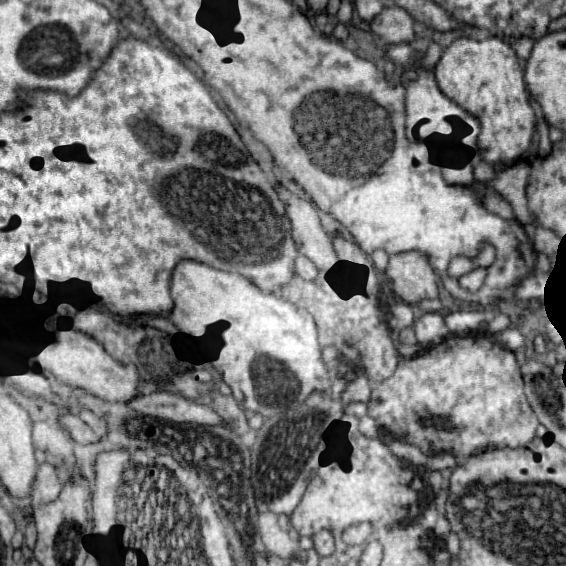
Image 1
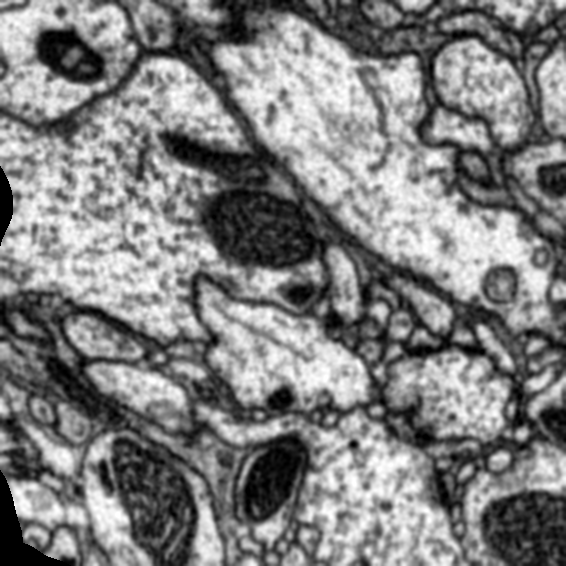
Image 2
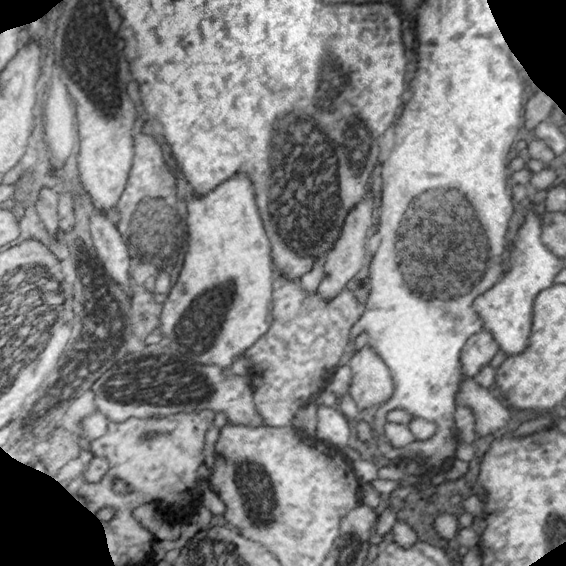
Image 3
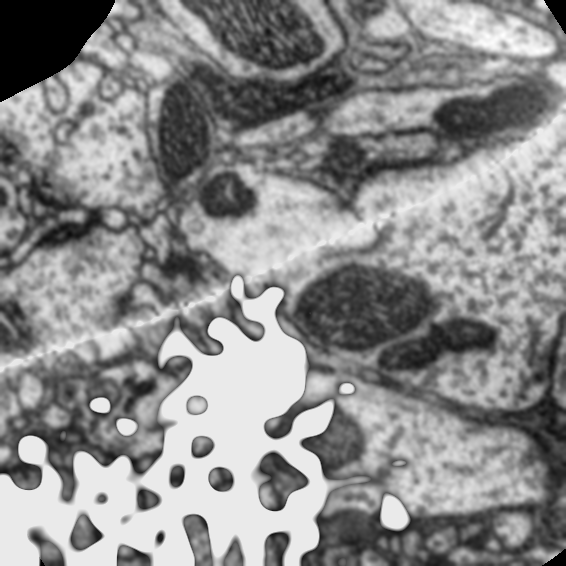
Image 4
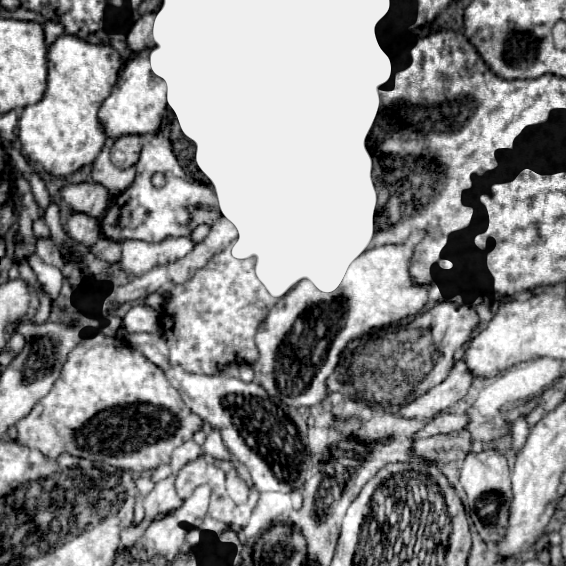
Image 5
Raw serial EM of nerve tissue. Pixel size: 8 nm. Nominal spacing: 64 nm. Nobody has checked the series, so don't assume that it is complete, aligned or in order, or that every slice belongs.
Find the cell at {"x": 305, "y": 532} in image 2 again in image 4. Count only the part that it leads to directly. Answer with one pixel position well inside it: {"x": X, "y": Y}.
{"x": 109, "y": 86}

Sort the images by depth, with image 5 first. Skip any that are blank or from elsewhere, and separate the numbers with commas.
5, 3, 1, 4, 2

